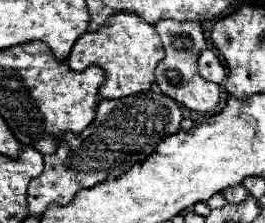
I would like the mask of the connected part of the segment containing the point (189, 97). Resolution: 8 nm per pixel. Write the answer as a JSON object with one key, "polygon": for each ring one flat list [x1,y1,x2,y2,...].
{"polygon":[[165,19,165,21,159,21,155,25,155,29,165,47,165,59,155,69,157,85,161,87,161,91,191,111,199,111,199,113,213,111,221,103,221,87,201,79,201,75,197,71,197,59,199,59,201,51,207,49,207,41,203,37,201,23,197,23,197,21,181,23,181,21]]}

